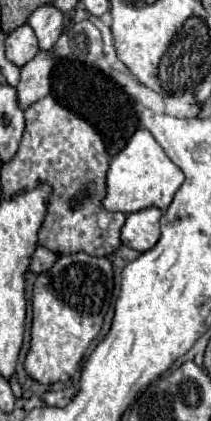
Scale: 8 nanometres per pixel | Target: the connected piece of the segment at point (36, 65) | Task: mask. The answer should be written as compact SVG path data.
M39 51L29 63L25 63L21 71L21 79L17 85L17 97L21 101L21 107L27 109L33 101L39 101L41 97L49 95L49 77L55 63L61 59L55 57L51 51Z

